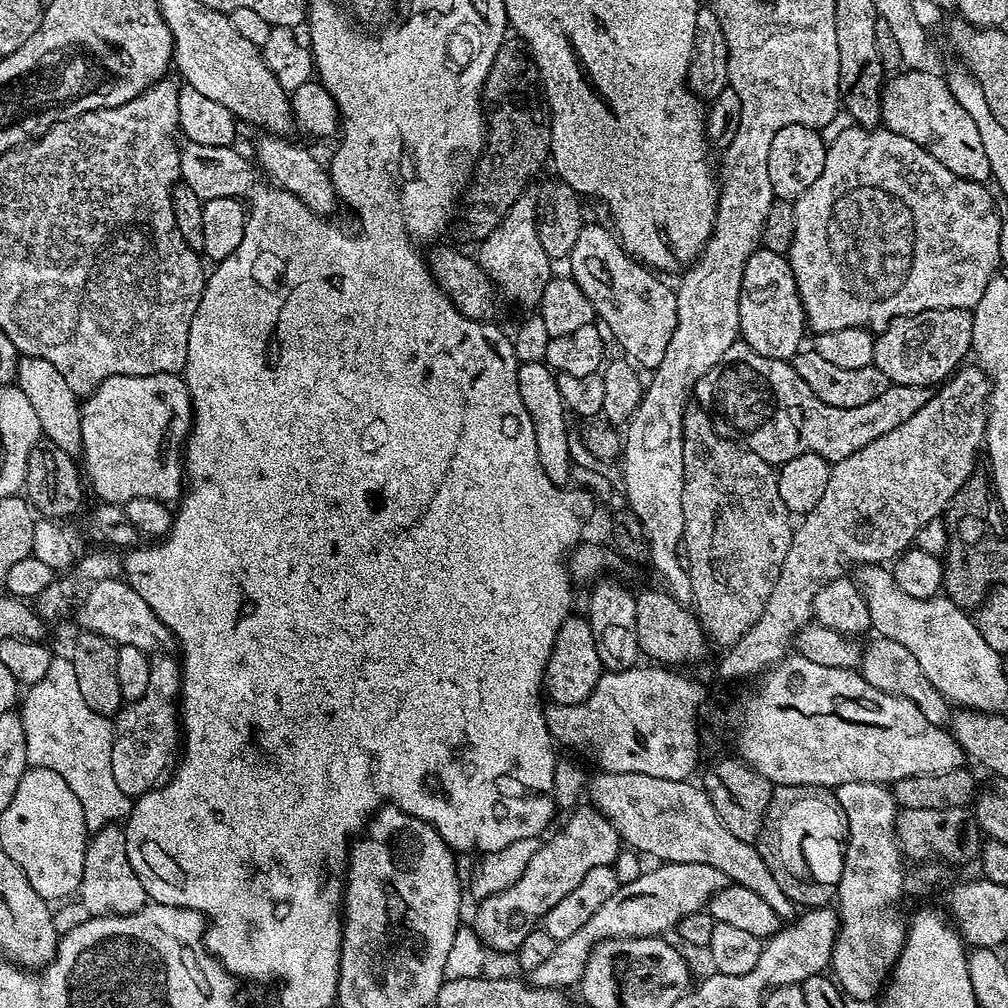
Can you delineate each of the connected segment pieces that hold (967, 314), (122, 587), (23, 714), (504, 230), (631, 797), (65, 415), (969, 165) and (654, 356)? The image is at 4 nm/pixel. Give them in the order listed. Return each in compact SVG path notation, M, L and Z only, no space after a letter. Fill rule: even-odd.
M939 308L909 316L899 316L896 320L890 321L876 336L872 364L878 370L882 370L882 374L886 374L889 384L918 386L919 388L939 386L967 361L964 359L969 359L973 330L972 314L967 308Z
M115 578L95 581L89 588L92 589L81 600L79 597L74 608L74 616L76 612L76 620L83 631L102 634L117 646L138 646L138 650L149 654L168 654L173 651L172 631L160 621L154 610L150 610L150 606L146 606L138 590L134 590L123 579Z
M53 655L42 682L27 685L22 696L20 717L26 734L26 758L34 768L54 770L74 790L78 802L82 802L82 814L86 818L89 833L102 826L123 821L132 811L133 801L114 782L114 770L110 766L112 753L113 721L86 706L82 690L78 690L78 677L67 655Z
M523 194L512 205L505 217L498 222L498 226L489 233L488 236L479 241L480 249L474 252L474 259L479 264L480 269L488 275L501 297L509 296L512 300L517 300L520 304L525 304L528 310L535 309L540 303L543 290L547 284L554 279L553 261L548 259L546 250L542 250L542 242L538 238L540 221L538 219L538 200L535 195Z
M603 770L595 774L593 780L591 777L587 781L586 796L592 799L591 807L607 818L629 849L645 857L657 856L657 861L669 864L714 866L714 870L725 872L729 881L741 884L746 890L754 890L776 916L788 918L793 915L794 904L774 880L755 843L734 838L734 834L722 826L710 798L699 783L692 784L691 779L650 778L650 774Z
M20 356L16 362L14 384L15 387L22 390L22 394L26 394L26 399L30 401L30 406L34 409L35 416L38 417L38 426L43 439L47 443L66 450L66 454L70 454L74 458L79 457L82 446L81 401L76 392L70 390L66 378L62 378L62 374L58 374L58 366L46 362L46 358Z
M900 70L885 79L884 90L880 93L883 127L910 138L910 142L918 142L918 146L934 154L946 170L954 170L954 174L967 180L987 181L992 171L990 162L986 162L986 150L982 150L978 126L974 126L970 114L966 114L954 94L950 94L947 79L928 71Z
M585 223L578 234L578 242L574 250L568 255L567 267L572 267L570 278L590 298L590 306L595 310L599 323L620 343L625 357L633 365L644 370L651 370L662 362L662 354L666 354L666 346L670 346L670 338L674 338L676 329L676 289L670 283L663 284L657 273L650 268L633 260L627 251L621 247L619 239L611 231L608 232L600 224Z

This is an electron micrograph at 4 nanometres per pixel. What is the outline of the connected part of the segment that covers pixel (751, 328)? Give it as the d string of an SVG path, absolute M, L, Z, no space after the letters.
M760 247L747 259L739 288L738 316L739 337L755 353L789 361L801 349L807 320L792 267L785 255Z

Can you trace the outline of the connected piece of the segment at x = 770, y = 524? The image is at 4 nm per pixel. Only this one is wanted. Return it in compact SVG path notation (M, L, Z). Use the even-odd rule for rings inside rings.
M700 406L684 413L684 485L682 486L682 518L684 538L682 556L686 561L694 615L704 627L707 639L723 646L734 646L751 630L766 610L766 602L778 582L778 574L794 531L794 516L778 494L777 469L751 452L743 443L735 444L716 433L712 420Z

